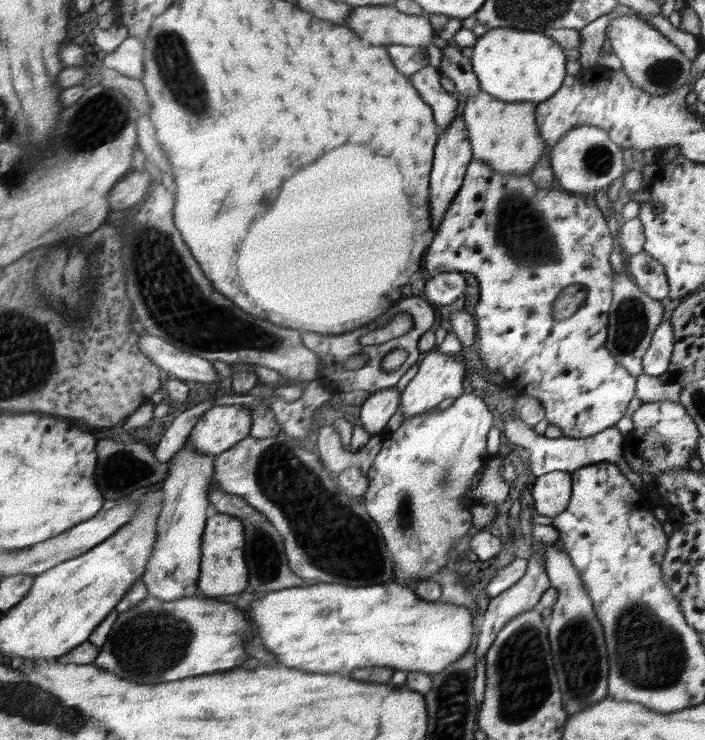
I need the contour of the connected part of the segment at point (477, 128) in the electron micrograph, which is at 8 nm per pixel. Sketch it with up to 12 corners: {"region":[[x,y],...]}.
{"region":[[480,89],[462,117],[472,160],[529,176],[546,154],[535,102]]}

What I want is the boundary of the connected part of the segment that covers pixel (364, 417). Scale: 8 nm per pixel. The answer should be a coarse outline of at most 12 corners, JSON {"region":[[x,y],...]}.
{"region":[[394,386],[370,395],[360,420],[369,436],[386,433],[400,406]]}

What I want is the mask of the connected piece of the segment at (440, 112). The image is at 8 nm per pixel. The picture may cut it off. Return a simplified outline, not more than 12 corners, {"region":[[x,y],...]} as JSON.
{"region":[[430,64],[410,81],[433,108],[442,134],[458,115],[458,100],[442,88],[440,72]]}

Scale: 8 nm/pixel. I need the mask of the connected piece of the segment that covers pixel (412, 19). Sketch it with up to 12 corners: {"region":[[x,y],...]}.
{"region":[[354,8],[344,26],[374,44],[427,47],[427,14]]}

